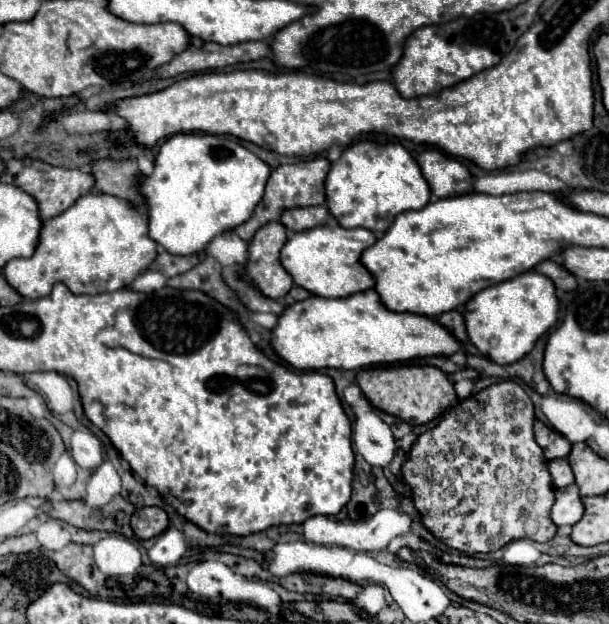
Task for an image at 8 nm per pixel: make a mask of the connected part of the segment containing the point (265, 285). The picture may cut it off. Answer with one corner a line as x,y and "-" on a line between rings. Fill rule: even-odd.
280,222
262,226
250,242
250,262
246,274
268,298
284,298
294,286
292,276
280,264
280,250
288,240
288,230

